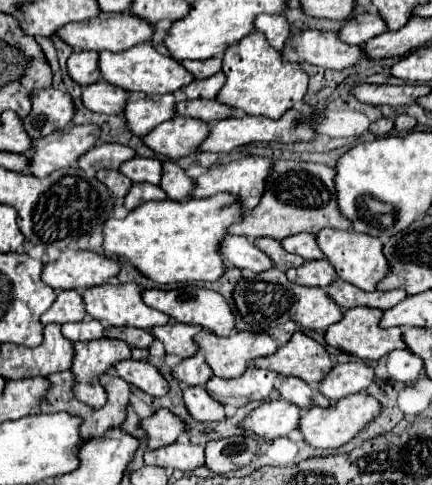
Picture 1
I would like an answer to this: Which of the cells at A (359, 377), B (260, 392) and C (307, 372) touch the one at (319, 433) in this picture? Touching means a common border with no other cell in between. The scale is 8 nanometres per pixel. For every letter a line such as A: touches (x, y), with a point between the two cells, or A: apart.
A: touches (348, 395)
B: apart
C: apart

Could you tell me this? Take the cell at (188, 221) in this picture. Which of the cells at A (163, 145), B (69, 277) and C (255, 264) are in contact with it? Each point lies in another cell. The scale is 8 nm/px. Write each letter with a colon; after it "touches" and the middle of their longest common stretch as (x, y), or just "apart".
A: apart
B: touches (113, 258)
C: touches (220, 246)

